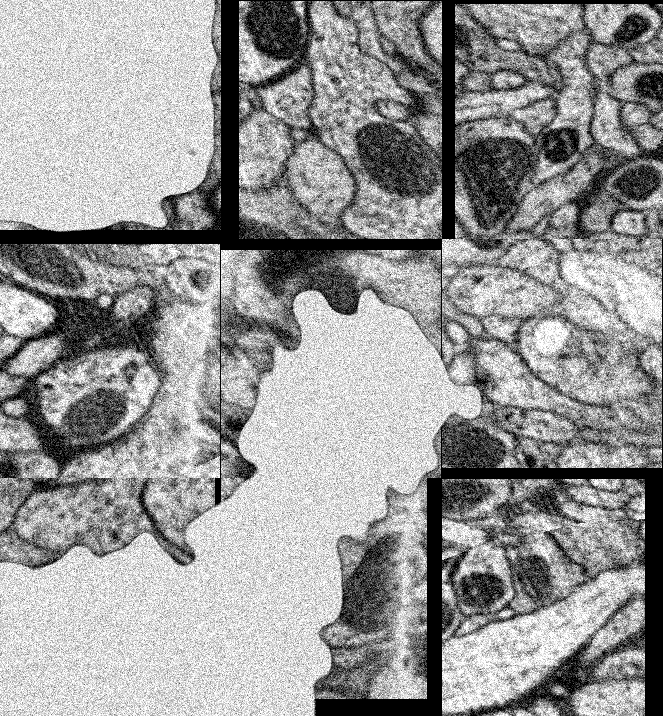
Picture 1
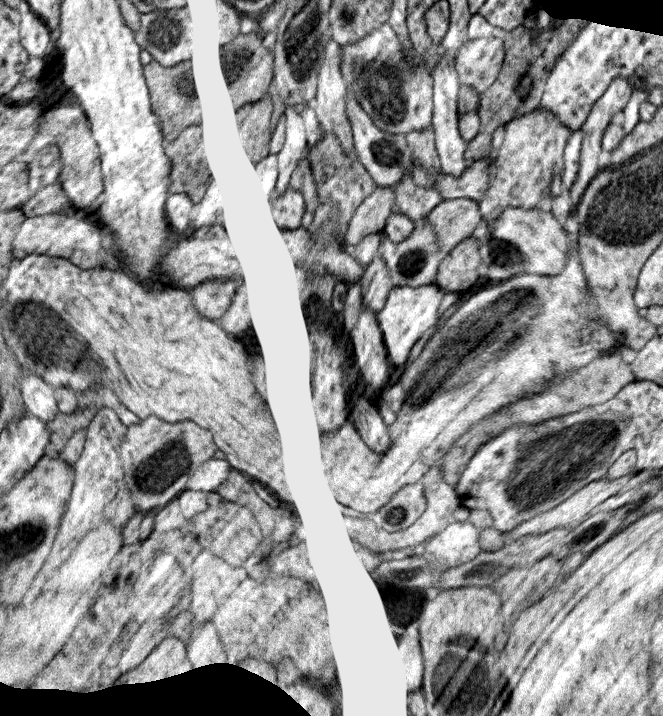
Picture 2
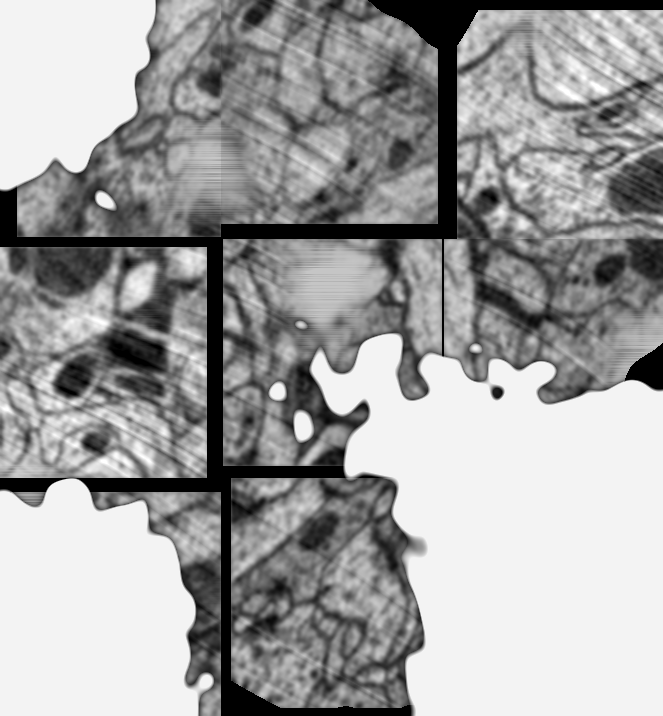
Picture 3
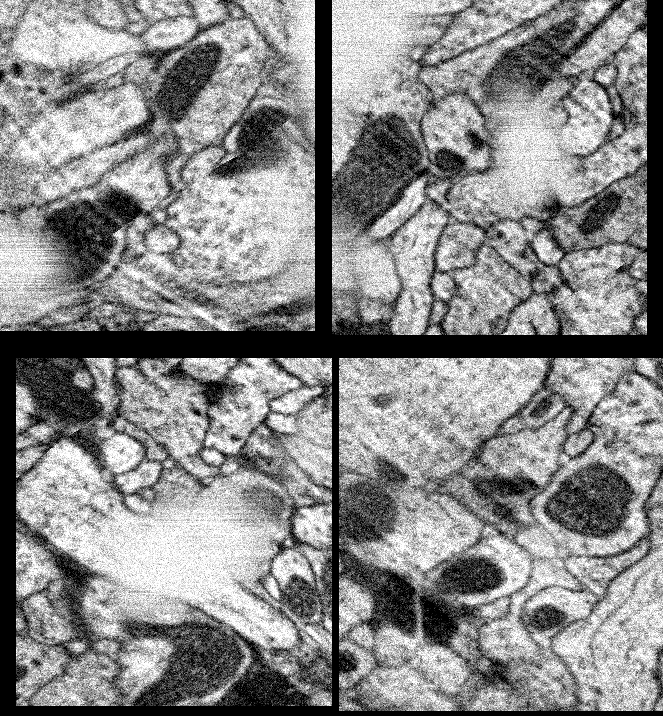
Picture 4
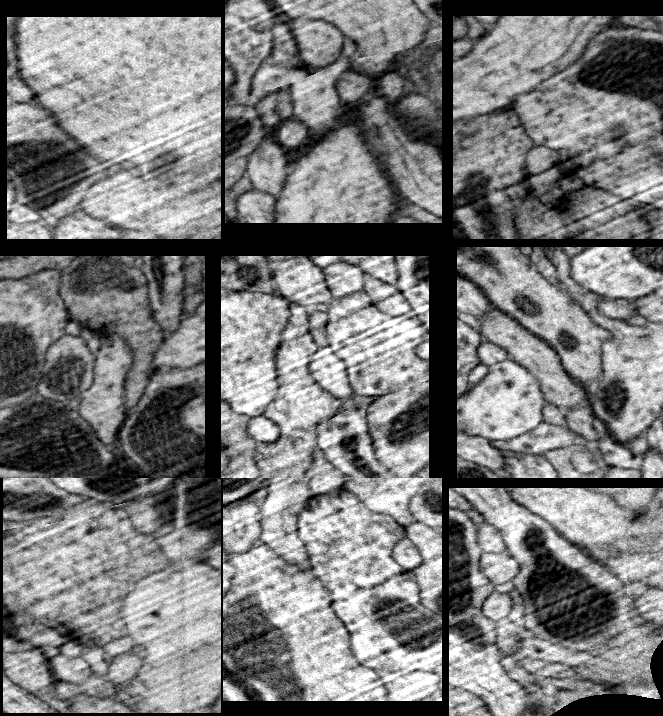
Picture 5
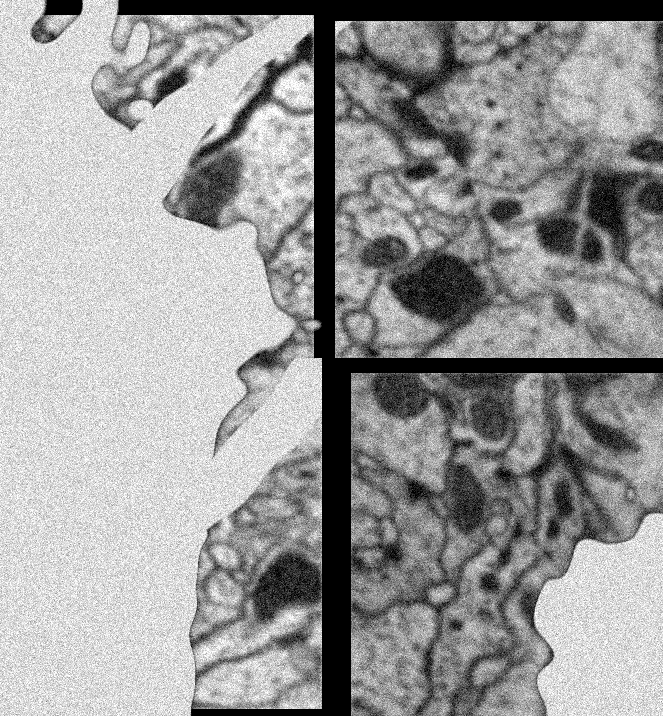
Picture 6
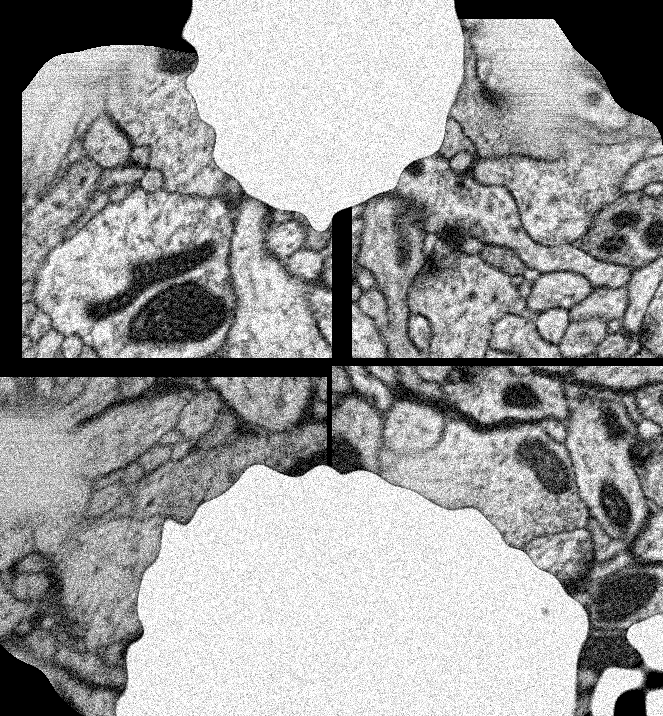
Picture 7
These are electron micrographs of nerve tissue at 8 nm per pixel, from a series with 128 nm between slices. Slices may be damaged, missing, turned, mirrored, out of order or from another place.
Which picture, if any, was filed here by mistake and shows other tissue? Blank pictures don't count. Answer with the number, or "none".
none

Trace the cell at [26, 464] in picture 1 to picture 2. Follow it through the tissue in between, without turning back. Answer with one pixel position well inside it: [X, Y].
[209, 300]

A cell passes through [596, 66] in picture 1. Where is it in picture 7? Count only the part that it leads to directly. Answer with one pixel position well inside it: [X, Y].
[519, 335]

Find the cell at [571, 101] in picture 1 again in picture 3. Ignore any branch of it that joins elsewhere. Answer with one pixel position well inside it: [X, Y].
[237, 276]

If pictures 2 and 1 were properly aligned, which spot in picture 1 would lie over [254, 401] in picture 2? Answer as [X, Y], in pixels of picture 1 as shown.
[125, 424]

